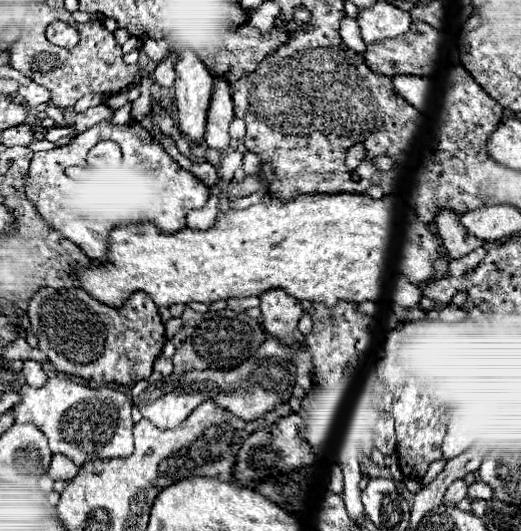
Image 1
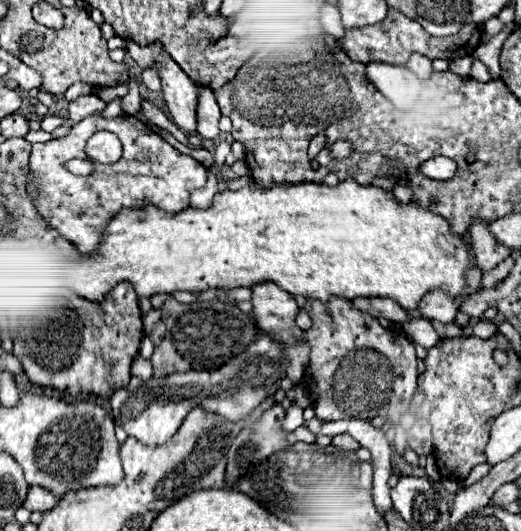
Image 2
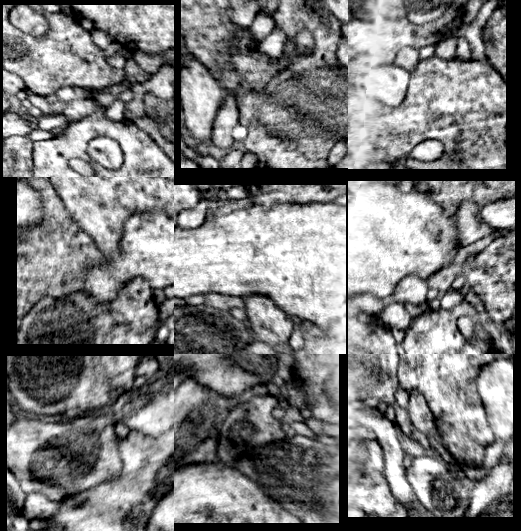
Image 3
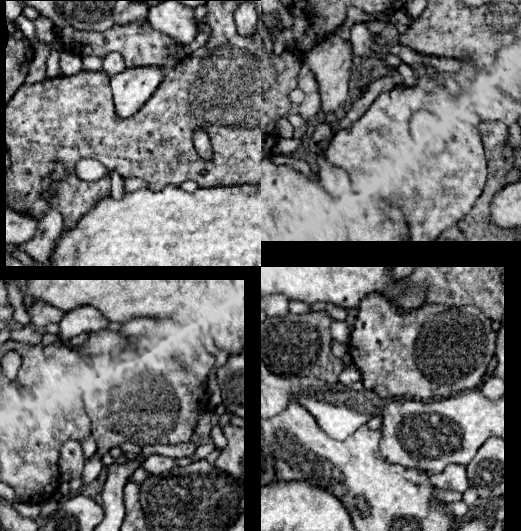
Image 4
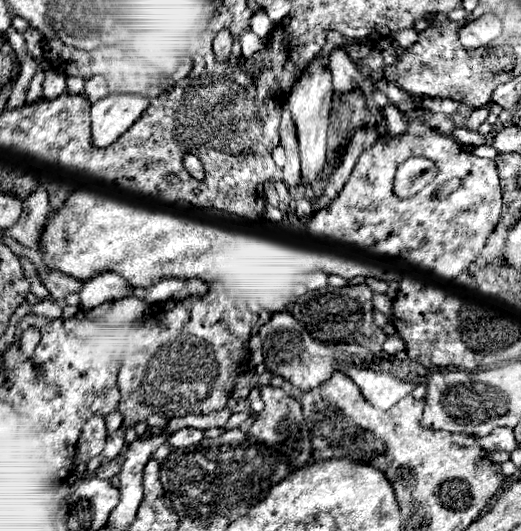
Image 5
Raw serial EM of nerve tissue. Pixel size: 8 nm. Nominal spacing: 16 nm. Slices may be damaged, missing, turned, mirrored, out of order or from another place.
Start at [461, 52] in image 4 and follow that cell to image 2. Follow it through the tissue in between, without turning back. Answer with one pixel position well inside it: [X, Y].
[81, 51]

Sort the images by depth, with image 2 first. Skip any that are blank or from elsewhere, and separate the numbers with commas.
2, 1, 3, 5, 4

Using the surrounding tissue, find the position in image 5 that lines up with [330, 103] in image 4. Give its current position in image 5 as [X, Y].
[309, 173]

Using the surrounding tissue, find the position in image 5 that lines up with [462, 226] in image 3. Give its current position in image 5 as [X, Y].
[41, 226]

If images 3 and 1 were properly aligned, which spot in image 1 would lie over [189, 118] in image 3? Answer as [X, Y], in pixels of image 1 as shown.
[184, 119]

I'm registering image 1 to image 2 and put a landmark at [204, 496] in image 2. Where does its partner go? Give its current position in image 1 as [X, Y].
[206, 483]

